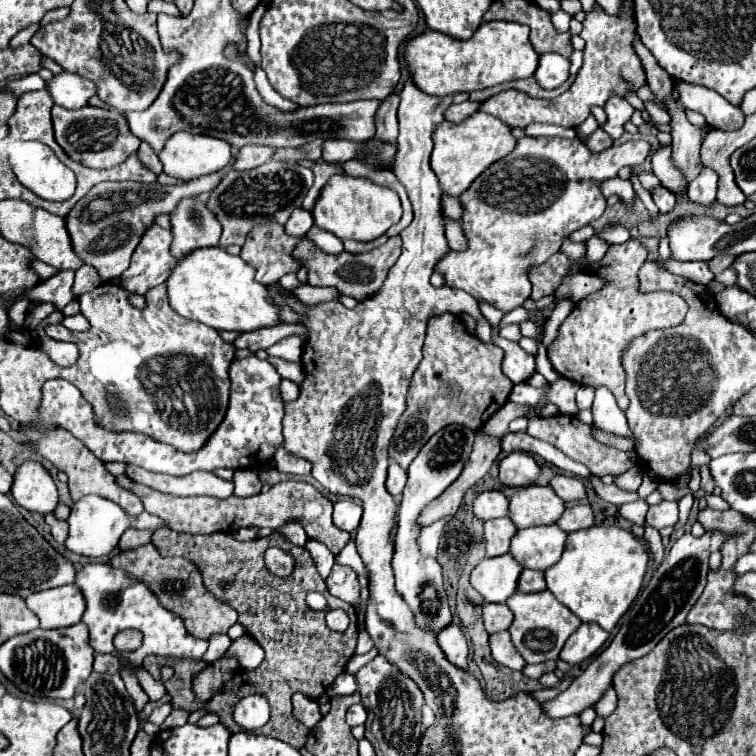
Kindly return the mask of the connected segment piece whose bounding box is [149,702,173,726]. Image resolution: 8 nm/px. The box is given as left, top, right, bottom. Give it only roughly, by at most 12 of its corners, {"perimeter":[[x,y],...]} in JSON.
{"perimeter":[[171,702],[159,704],[149,720],[157,726],[171,714]]}

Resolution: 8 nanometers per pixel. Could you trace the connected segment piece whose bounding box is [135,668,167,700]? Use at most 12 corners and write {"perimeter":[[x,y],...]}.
{"perimeter":[[135,668],[141,688],[149,700],[161,700],[167,690],[161,680]]}

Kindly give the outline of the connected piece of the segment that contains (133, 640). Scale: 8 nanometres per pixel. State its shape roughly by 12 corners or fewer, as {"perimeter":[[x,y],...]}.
{"perimeter":[[121,630],[113,638],[117,650],[137,650],[143,634]]}

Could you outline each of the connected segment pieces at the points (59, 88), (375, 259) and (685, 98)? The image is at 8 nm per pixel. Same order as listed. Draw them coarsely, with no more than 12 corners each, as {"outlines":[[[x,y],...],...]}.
{"outlines":[[[71,72],[47,82],[55,104],[67,110],[89,106],[97,96],[91,80]],[[401,236],[365,254],[327,254],[301,238],[291,254],[311,286],[361,300],[383,286]],[[675,86],[685,108],[701,112],[709,126],[735,130],[745,120],[741,108],[715,90]]]}

